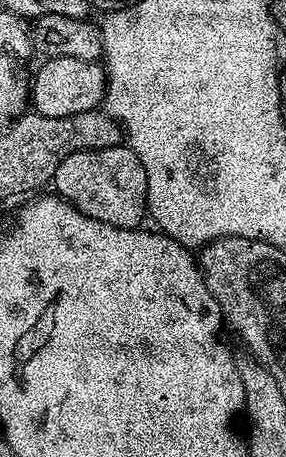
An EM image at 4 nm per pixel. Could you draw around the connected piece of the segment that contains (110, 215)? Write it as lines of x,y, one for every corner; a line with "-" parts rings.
127,145
106,149
86,149
70,153
54,173
51,181
55,194
67,201
78,213
94,217
106,225
122,229
139,228
148,215
146,169

